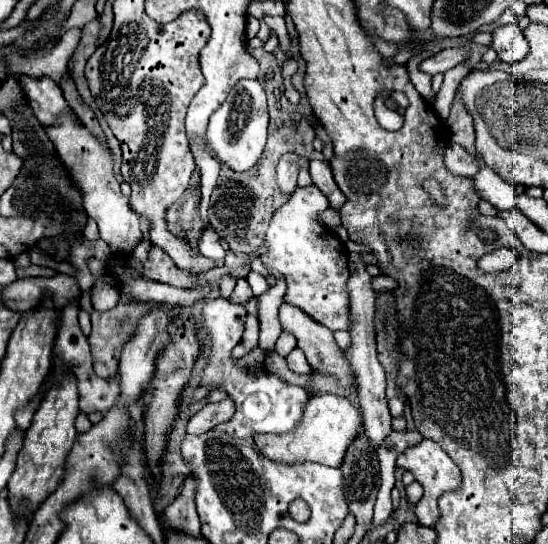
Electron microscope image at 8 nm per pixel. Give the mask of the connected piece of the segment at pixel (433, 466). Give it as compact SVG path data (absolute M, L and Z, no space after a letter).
M424 439L420 445L408 447L400 457L398 457L398 467L404 467L408 471L414 473L416 481L422 483L424 487L424 497L420 499L420 503L416 505L416 515L420 519L422 525L432 527L434 525L434 517L438 517L438 509L436 509L436 499L446 491L446 489L456 489L458 481L460 481L460 473L458 467L454 465L454 461L448 457L448 453L432 439Z

